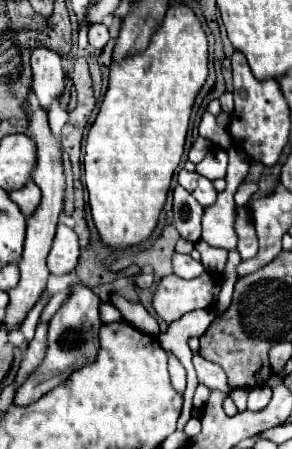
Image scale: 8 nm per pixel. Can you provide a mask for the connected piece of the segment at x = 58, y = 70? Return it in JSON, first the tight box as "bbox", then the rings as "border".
{"bbox":[32,47,64,109],"border":[[[36,47],[32,51],[32,91],[38,105],[50,109],[52,99],[64,91],[64,69],[60,65],[60,55],[48,47]]]}

